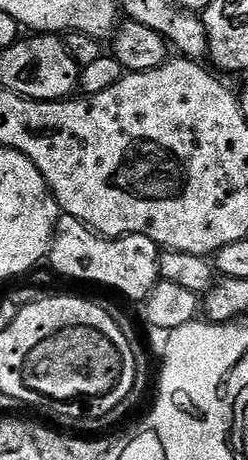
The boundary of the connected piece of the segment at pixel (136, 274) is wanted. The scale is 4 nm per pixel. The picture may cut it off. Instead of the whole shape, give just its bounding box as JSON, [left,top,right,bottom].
[48,215,161,302]

